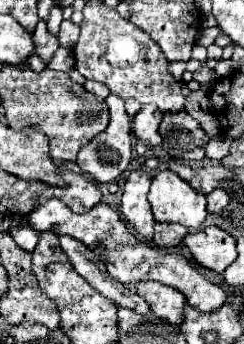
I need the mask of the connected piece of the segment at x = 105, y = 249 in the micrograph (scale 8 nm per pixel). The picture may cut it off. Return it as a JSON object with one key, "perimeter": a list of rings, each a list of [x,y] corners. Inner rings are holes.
{"perimeter":[[[50,199],[42,205],[38,205],[30,213],[30,225],[36,231],[52,231],[56,235],[64,233],[70,235],[78,241],[82,241],[86,247],[94,249],[100,259],[106,263],[106,271],[118,279],[124,285],[136,285],[140,281],[158,281],[170,287],[178,287],[188,303],[192,307],[198,307],[200,311],[212,311],[214,307],[220,307],[226,301],[226,293],[222,287],[214,285],[210,279],[206,279],[192,261],[188,261],[184,255],[178,253],[168,253],[158,247],[150,247],[144,241],[140,241],[126,225],[126,221],[120,217],[118,211],[114,211],[108,203],[98,203],[90,211],[76,215],[70,211],[62,201]]]}

